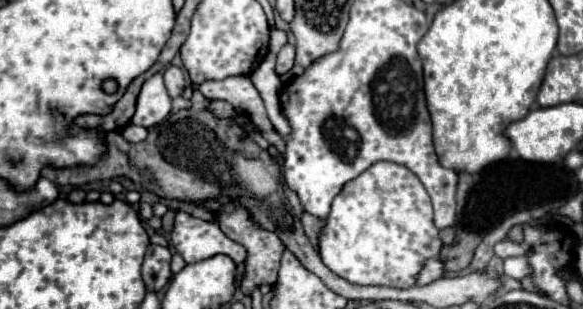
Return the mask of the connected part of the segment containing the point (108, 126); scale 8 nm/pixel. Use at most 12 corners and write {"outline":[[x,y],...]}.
{"outline":[[157,62],[135,78],[107,116],[79,116],[83,128],[121,132],[135,114],[141,84],[159,72]]}

